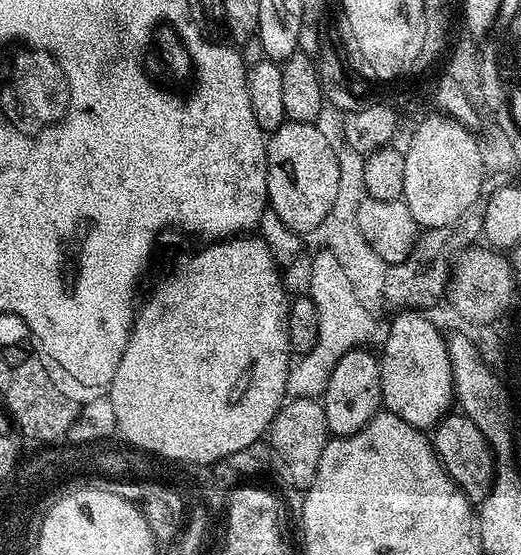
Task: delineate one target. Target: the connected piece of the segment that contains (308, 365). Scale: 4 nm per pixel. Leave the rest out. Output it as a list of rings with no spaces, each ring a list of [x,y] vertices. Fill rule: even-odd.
[[[319,249],[310,263],[310,300],[316,305],[316,318],[320,320],[320,337],[307,355],[291,366],[286,382],[286,394],[292,399],[318,399],[328,389],[328,377],[336,369],[336,361],[344,353],[370,345],[378,335],[378,319],[356,301],[348,274],[344,273],[333,253]]]

